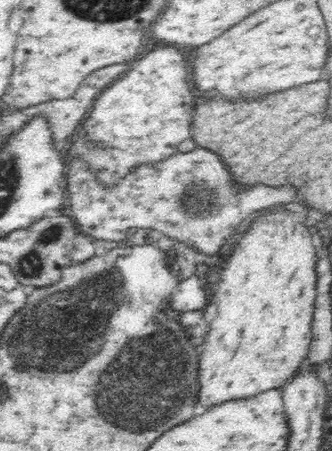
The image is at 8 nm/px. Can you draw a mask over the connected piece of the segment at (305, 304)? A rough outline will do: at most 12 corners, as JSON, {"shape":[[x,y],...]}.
{"shape":[[274,208],[221,262],[198,404],[308,356],[316,248]]}

